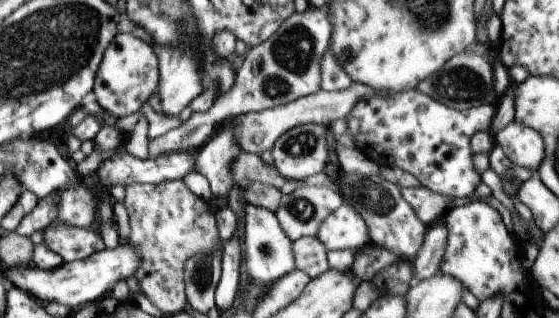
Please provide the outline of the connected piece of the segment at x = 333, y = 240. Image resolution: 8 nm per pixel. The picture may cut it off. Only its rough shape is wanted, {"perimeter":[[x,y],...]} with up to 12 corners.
{"perimeter":[[342,203],[318,225],[328,250],[370,245],[363,218]]}

